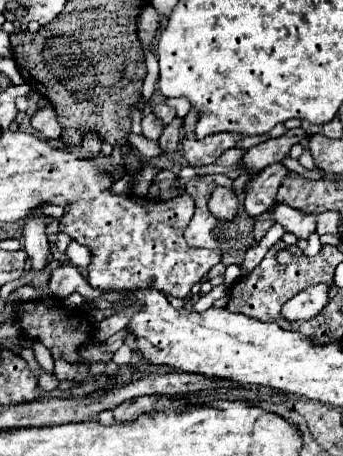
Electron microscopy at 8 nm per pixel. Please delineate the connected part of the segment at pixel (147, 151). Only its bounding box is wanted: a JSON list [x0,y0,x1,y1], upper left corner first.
[126,131,162,157]

